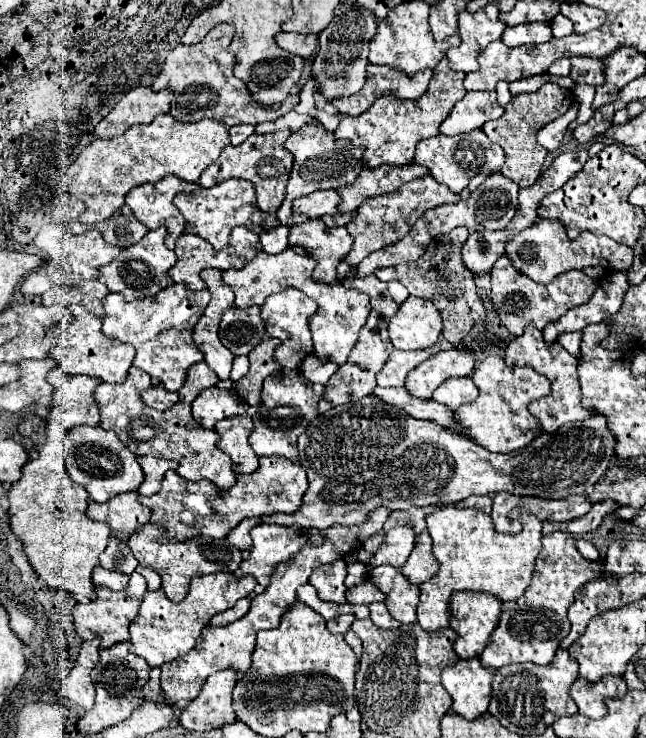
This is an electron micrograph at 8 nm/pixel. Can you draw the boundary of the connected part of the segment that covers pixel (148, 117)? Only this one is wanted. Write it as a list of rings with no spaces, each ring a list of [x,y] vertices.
[[[135,88],[123,96],[123,100],[95,126],[95,132],[103,140],[121,136],[133,124],[151,124],[155,116],[169,112],[171,92],[153,92],[149,88]]]

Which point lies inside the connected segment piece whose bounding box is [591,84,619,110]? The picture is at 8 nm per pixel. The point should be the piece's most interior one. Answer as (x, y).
(607, 93)

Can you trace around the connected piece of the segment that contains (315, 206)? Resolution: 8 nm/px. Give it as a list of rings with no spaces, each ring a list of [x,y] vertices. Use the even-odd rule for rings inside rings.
[[[337,190],[311,192],[293,202],[293,212],[305,214],[309,218],[321,218],[323,214],[337,214],[339,212],[339,194],[337,194]]]

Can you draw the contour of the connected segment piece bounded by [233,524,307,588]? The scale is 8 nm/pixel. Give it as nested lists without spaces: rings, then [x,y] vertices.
[[[259,524],[251,530],[251,538],[253,538],[251,556],[243,560],[233,574],[237,578],[251,574],[257,578],[261,586],[267,588],[271,576],[275,574],[275,568],[281,562],[293,560],[295,552],[299,552],[299,548],[305,546],[307,530],[295,524],[291,526]]]

